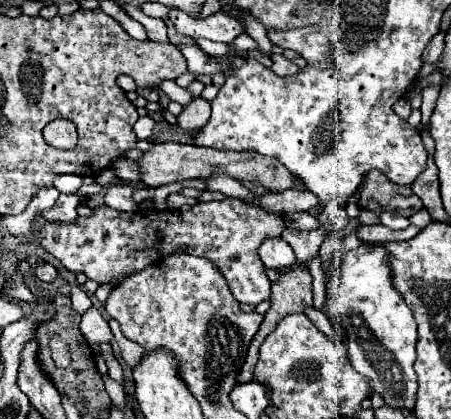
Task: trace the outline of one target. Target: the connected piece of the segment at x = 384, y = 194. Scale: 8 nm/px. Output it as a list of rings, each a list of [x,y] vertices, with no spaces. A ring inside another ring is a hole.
[[[374,170],[364,176],[364,188],[360,194],[360,208],[374,210],[376,214],[390,210],[398,212],[400,216],[410,218],[416,210],[422,208],[422,200],[416,198],[412,192],[412,184],[394,184],[382,172]],[[406,192],[406,194],[400,194]]]

